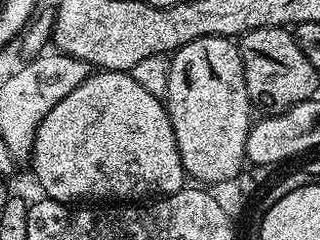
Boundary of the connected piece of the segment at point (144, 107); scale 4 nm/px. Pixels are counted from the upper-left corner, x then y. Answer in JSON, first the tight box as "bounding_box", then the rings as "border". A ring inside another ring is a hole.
{"bounding_box":[31,71,187,202],"border":[[[98,71],[92,73],[82,84],[78,85],[61,103],[53,108],[52,112],[42,118],[41,124],[35,133],[34,148],[32,150],[31,165],[35,176],[43,188],[42,193],[54,199],[55,202],[78,202],[77,200],[97,200],[96,202],[137,202],[148,198],[157,198],[172,194],[183,189],[187,173],[181,164],[180,150],[177,148],[176,134],[173,132],[171,118],[168,116],[164,101],[142,88],[141,84],[133,80],[130,73],[126,71]]]}

